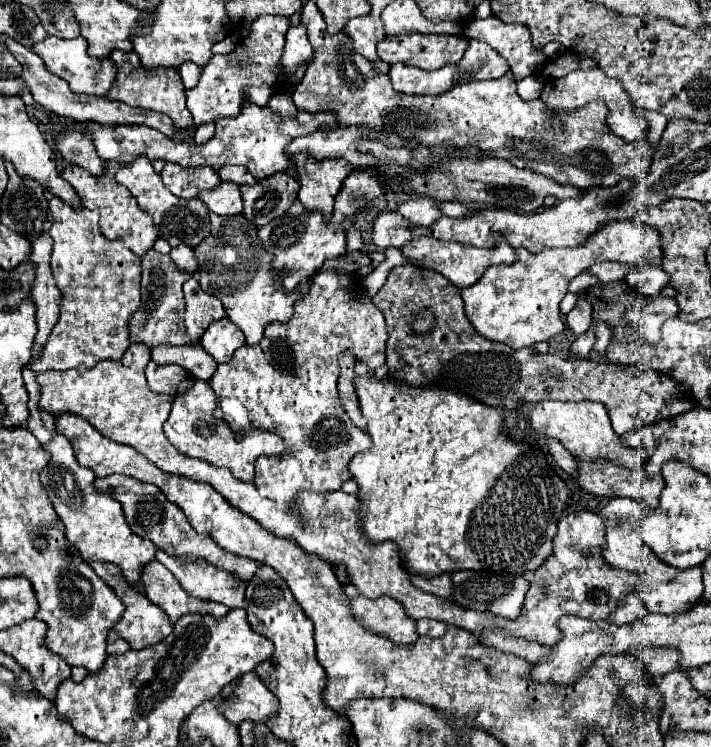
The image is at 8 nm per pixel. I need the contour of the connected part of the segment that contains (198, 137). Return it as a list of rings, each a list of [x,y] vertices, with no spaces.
[[[201,124],[197,128],[193,140],[195,140],[195,144],[205,144],[205,142],[209,142],[213,138],[213,134],[215,134],[215,124]]]

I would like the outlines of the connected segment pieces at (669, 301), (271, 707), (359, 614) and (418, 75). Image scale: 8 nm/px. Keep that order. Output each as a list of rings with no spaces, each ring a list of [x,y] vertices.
[[[657,296],[649,302],[639,298],[633,304],[633,308],[625,314],[625,318],[637,330],[633,338],[649,344],[657,344],[659,328],[669,316],[677,316],[677,304],[673,298],[663,298],[663,296]]]
[[[255,672],[233,680],[215,696],[213,702],[235,726],[239,726],[245,718],[253,722],[267,722],[267,716],[277,712],[277,698],[267,690]]]
[[[357,596],[351,600],[351,614],[363,628],[387,636],[395,644],[413,644],[417,640],[415,620],[405,614],[401,602],[389,596],[377,600]]]
[[[449,62],[437,70],[419,70],[413,66],[395,64],[391,66],[391,82],[397,92],[409,92],[409,94],[443,94],[449,92],[453,86],[459,84],[461,76],[465,72],[455,64]]]

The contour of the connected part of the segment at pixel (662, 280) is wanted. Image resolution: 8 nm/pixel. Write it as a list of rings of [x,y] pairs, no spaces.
[[[643,266],[641,270],[633,268],[625,276],[625,282],[643,296],[657,296],[661,288],[667,286],[667,280],[669,278],[665,276],[665,272],[661,272],[659,266]]]

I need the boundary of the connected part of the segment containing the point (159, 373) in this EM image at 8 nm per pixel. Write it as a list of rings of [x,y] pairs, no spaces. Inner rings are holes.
[[[151,360],[149,366],[145,368],[145,374],[147,374],[147,382],[153,388],[153,392],[159,392],[159,394],[177,396],[185,392],[187,388],[191,388],[193,384],[193,376],[177,364],[159,366],[159,364],[153,364]]]

